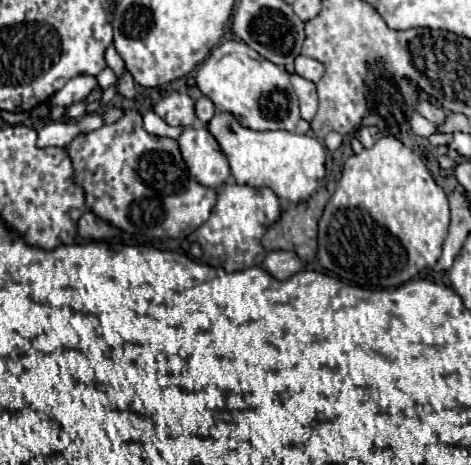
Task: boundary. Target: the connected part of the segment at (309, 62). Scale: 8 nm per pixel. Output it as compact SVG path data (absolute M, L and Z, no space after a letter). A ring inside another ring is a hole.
M296 57L296 73L312 83L318 83L320 77L324 75L324 65L312 57Z

